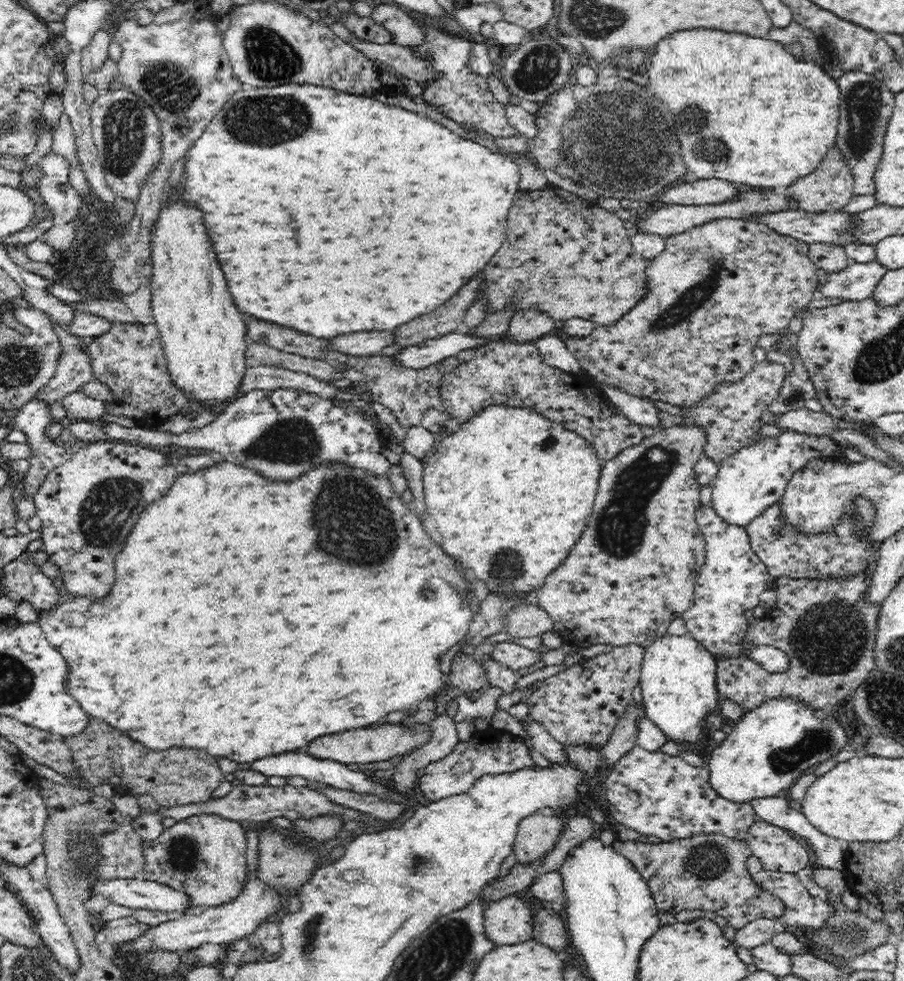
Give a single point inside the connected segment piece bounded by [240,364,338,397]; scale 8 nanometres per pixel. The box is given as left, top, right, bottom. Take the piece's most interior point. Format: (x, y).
(264, 377)

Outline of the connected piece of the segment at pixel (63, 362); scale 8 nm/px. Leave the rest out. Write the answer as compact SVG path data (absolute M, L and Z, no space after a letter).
M79 350L62 354L56 374L34 394L33 401L44 406L60 402L65 396L80 391L95 378L90 358Z

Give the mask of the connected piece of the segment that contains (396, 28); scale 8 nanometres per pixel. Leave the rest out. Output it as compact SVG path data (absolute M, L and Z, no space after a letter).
M382 5L373 10L374 22L387 30L389 42L409 46L411 49L426 44L427 35L416 19L411 18L396 5Z

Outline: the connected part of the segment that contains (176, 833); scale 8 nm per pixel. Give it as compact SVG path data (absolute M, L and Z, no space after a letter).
M200 811L178 819L173 826L163 827L158 838L143 841L144 870L148 879L190 893L196 906L202 906L204 909L228 902L241 893L247 879L246 848L248 848L248 834L240 821L226 818L214 811Z

